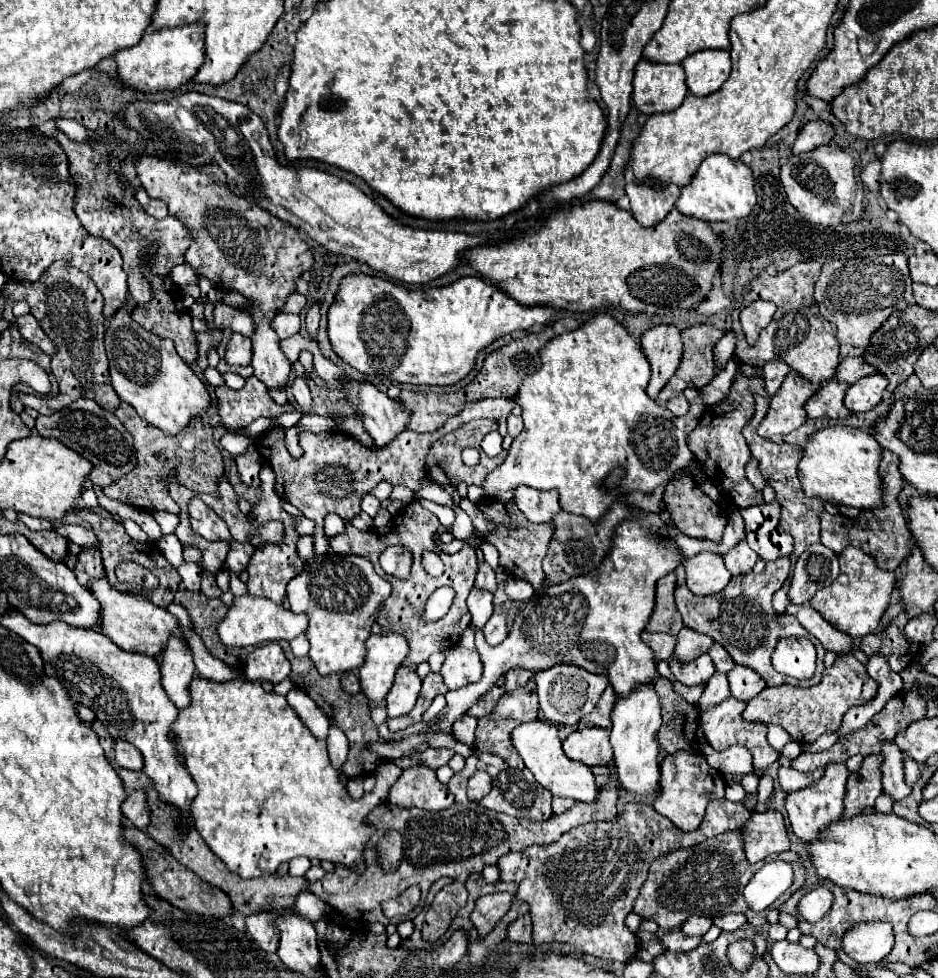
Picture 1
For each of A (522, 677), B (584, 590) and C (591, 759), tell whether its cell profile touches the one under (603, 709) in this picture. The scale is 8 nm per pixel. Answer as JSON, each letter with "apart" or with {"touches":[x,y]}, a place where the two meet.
{"A":"apart","B":{"touches":[613,690]},"C":{"touches":[594,726]}}

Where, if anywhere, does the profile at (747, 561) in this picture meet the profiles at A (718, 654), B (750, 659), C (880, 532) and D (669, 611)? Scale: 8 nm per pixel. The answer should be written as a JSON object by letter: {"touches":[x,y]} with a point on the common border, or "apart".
{"A":"apart","B":{"touches":[742,573]},"C":"apart","D":"apart"}

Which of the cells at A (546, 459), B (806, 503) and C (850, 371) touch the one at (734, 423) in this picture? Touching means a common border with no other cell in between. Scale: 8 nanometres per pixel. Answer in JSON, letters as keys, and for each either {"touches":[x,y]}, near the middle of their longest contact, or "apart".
{"A":{"touches":[691,431]},"B":{"touches":[745,437]},"C":"apart"}

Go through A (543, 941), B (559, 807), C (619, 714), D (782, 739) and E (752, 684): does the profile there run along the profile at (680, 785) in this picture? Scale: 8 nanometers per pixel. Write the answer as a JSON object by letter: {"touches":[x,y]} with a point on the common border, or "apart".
{"A":{"touches":[675,825]},"B":"apart","C":{"touches":[659,783]},"D":"apart","E":"apart"}

